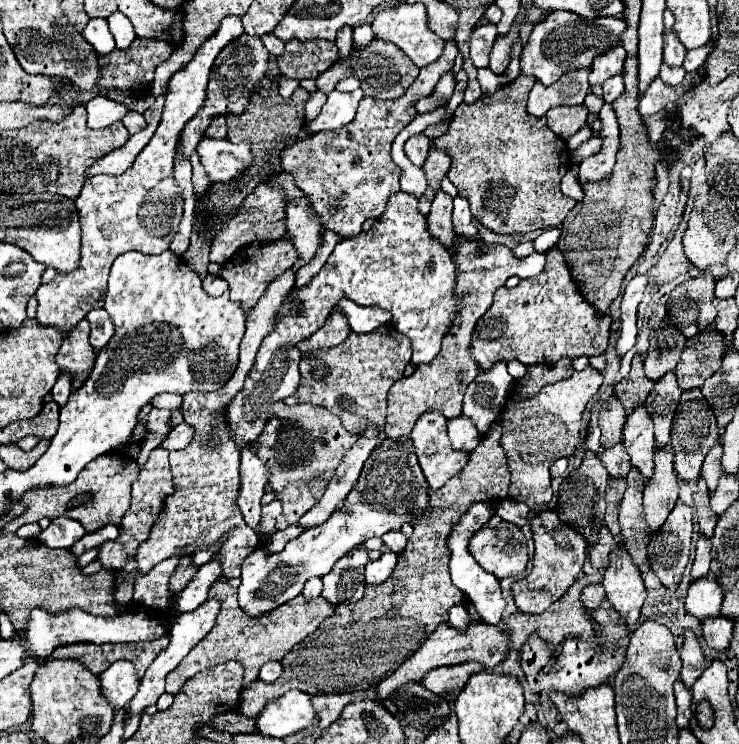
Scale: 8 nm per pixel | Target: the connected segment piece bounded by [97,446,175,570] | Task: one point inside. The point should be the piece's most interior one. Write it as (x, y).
(154, 483)

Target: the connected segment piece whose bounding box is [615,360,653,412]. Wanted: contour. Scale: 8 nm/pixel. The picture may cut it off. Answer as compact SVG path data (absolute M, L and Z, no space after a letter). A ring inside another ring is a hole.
M639 360L637 364L631 364L631 372L627 374L627 378L615 384L615 396L619 396L621 404L625 406L625 412L633 412L633 408L645 402L651 388L653 388L653 380L645 376L643 360Z

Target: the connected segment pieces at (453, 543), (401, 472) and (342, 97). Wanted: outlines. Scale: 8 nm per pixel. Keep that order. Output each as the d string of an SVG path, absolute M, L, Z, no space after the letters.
M475 502L471 504L471 508L465 512L465 516L461 516L459 524L455 524L449 532L449 538L447 538L447 548L451 552L451 560L449 560L449 568L451 568L451 580L453 584L471 600L471 604L475 606L475 610L479 612L481 620L487 622L487 624L493 624L497 626L501 622L501 614L505 610L505 600L503 600L503 594L501 594L501 586L499 586L499 580L485 572L477 560L471 556L467 544L469 544L469 538L483 526L489 522L489 518L493 516L493 506L487 504L487 502Z
M385 438L365 460L355 488L345 498L343 512L335 510L327 522L309 528L299 538L287 542L279 554L263 556L263 548L257 548L247 556L243 562L239 586L241 610L251 618L259 618L285 604L287 600L299 596L311 576L325 576L331 572L333 564L349 550L363 544L367 538L383 536L389 530L399 530L403 522L411 522L413 516L421 514L429 502L427 492L429 488L421 466L417 464L411 438Z
M333 90L321 110L321 114L309 122L307 126L311 128L311 132L323 132L323 130L337 130L343 128L345 124L349 124L355 118L357 106L363 98L363 90L355 90L351 94L343 94Z

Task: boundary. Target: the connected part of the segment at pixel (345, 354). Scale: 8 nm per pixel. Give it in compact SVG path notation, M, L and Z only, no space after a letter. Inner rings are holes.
M383 324L367 334L351 332L349 340L339 346L313 350L301 356L301 384L295 394L283 402L309 402L315 406L323 406L329 412L335 412L341 418L345 430L351 434L361 434L367 424L377 424L383 430L387 416L387 392L399 378L403 378L403 370L409 360L409 338L399 334L393 324Z

